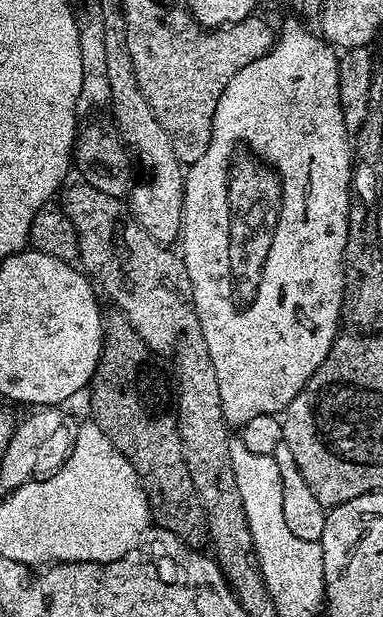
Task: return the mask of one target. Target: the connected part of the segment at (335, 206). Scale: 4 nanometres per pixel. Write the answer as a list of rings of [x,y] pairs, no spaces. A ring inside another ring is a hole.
[[[292,19],[287,21],[282,28],[279,28],[279,35],[276,37],[274,46],[268,54],[255,62],[251,62],[251,66],[243,66],[243,70],[239,70],[235,74],[235,78],[231,78],[231,82],[227,82],[227,90],[223,90],[223,94],[219,98],[219,106],[215,106],[215,118],[211,126],[211,142],[207,146],[207,154],[203,154],[203,158],[199,158],[199,162],[188,165],[187,171],[184,173],[185,219],[183,221],[183,231],[179,237],[179,245],[181,244],[181,248],[179,247],[179,255],[185,261],[187,274],[191,278],[191,290],[193,291],[195,310],[201,323],[203,338],[207,342],[207,354],[211,358],[211,366],[215,366],[215,378],[219,382],[219,402],[225,415],[225,423],[230,426],[242,426],[257,415],[277,416],[278,414],[284,413],[285,407],[293,401],[295,394],[299,394],[299,390],[303,390],[305,383],[312,378],[315,370],[319,370],[319,366],[327,358],[327,354],[331,350],[334,340],[339,335],[337,322],[339,324],[343,318],[341,315],[341,303],[343,302],[343,290],[345,289],[345,247],[347,246],[347,230],[349,229],[350,180],[353,177],[354,149],[351,147],[351,133],[349,127],[345,124],[345,115],[341,109],[339,70],[337,69],[339,56],[314,29],[313,33],[311,29],[304,28],[301,25],[304,23],[300,19]]]

